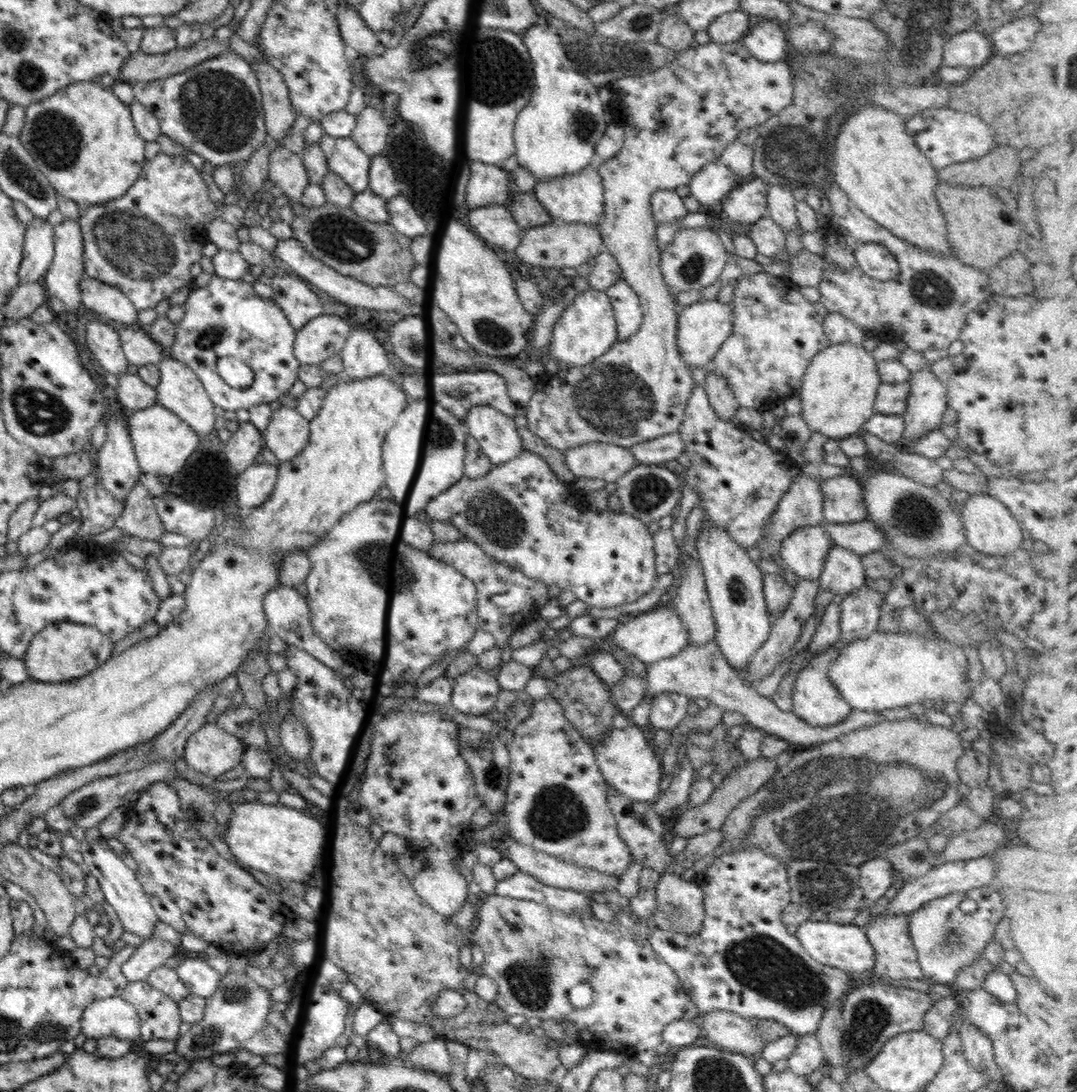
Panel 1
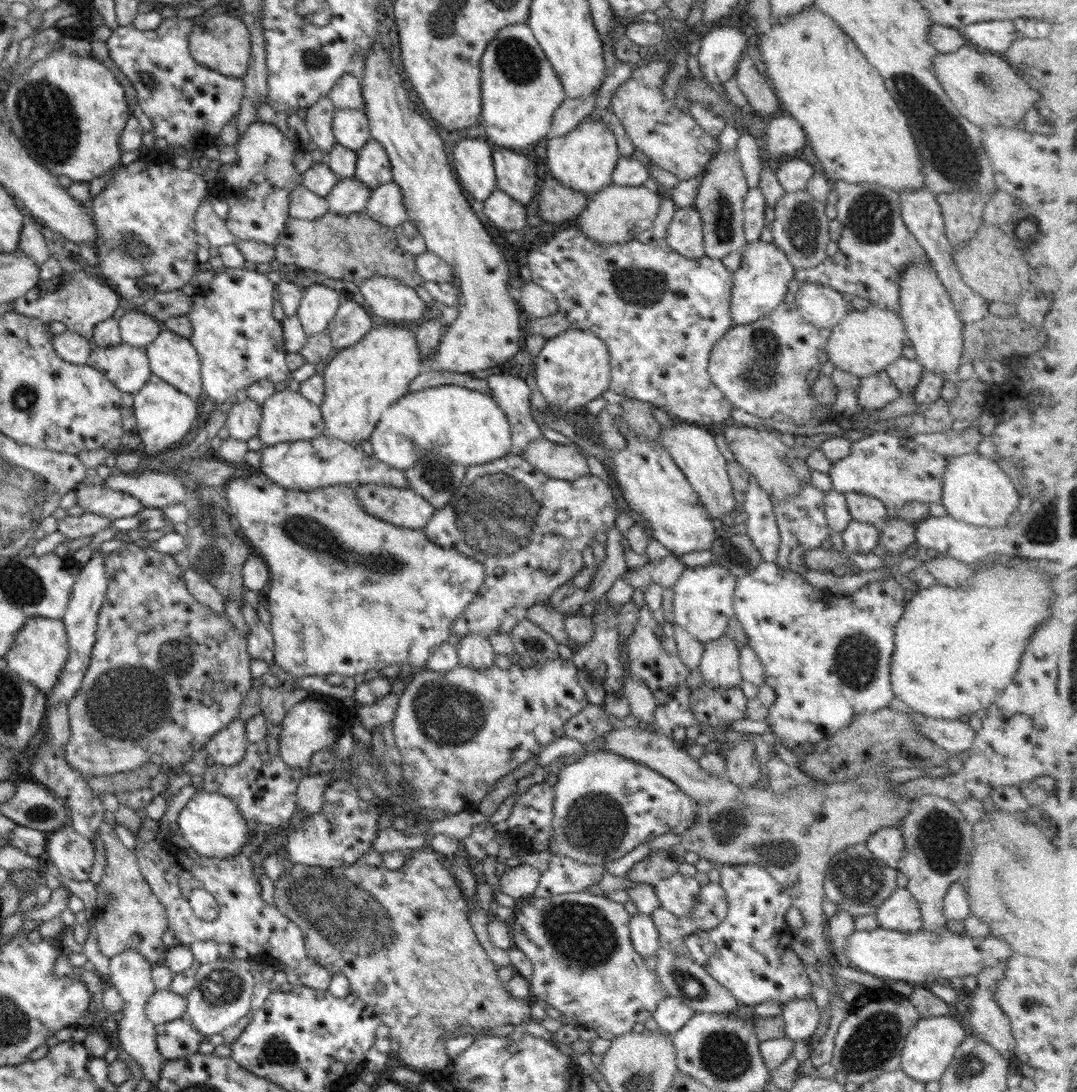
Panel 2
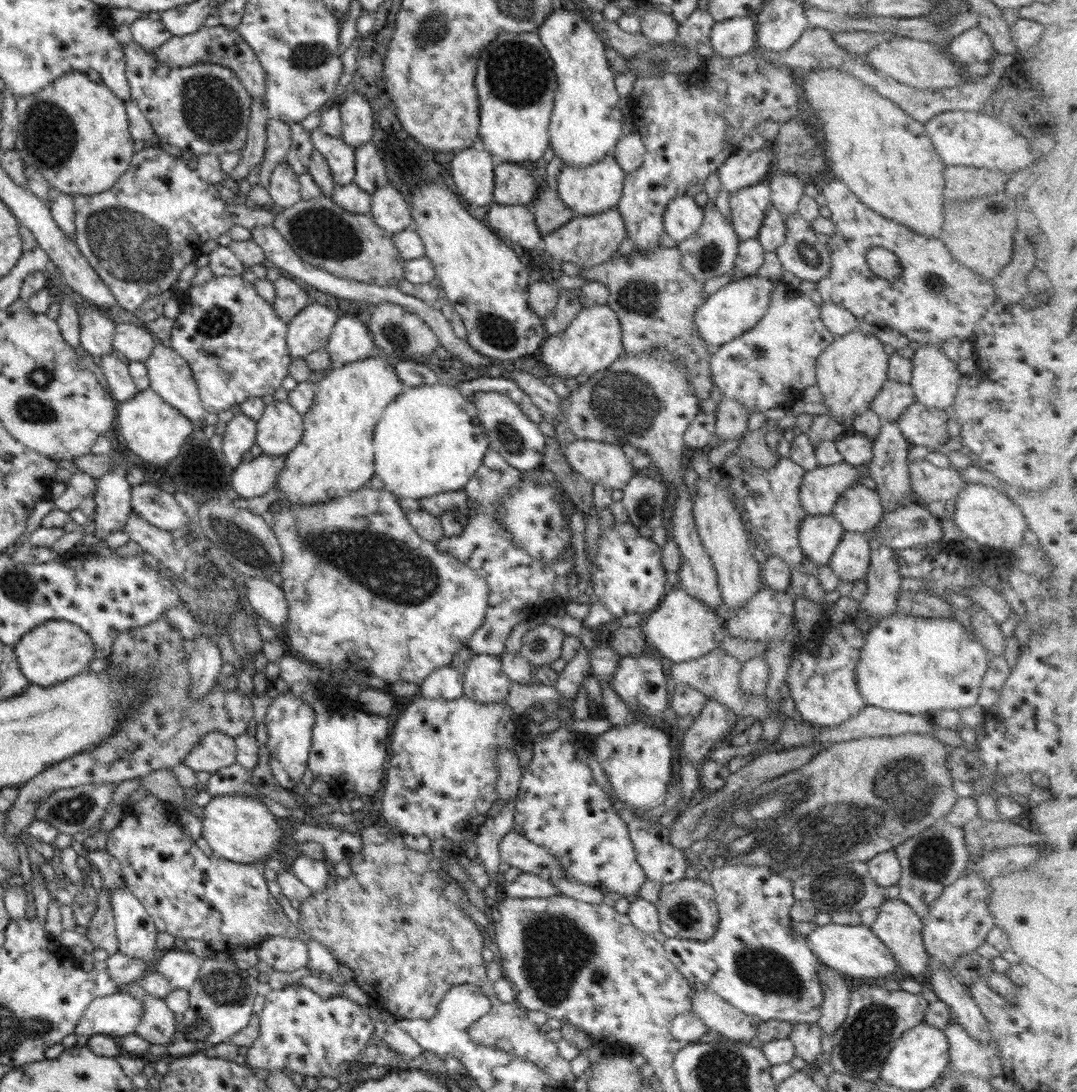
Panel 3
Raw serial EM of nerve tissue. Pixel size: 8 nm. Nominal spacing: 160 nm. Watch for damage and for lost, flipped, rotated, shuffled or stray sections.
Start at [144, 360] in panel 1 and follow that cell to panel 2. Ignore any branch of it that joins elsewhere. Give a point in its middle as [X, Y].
[137, 329]

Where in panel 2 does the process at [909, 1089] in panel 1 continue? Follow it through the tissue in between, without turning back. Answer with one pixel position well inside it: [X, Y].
[931, 1045]

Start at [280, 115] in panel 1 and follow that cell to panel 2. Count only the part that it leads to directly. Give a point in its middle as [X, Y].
[221, 42]

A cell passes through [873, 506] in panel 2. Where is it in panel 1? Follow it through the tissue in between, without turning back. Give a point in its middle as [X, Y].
[843, 499]

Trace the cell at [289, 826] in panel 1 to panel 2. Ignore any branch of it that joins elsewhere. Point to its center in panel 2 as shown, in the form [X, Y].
[213, 824]

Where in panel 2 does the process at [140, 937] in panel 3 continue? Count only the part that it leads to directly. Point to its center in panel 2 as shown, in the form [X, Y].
[130, 973]

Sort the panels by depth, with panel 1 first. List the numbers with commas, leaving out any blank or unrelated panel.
1, 3, 2

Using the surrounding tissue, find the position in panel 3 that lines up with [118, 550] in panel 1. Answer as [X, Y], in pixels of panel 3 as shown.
[111, 549]

